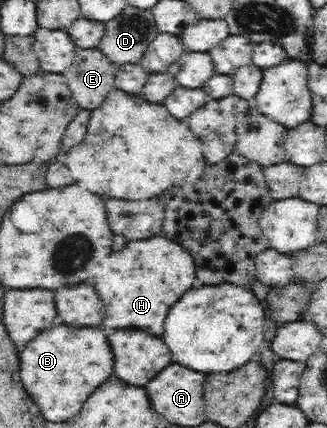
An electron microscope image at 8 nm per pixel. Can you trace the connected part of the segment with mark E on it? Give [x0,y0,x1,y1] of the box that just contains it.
[63,46,118,109]

